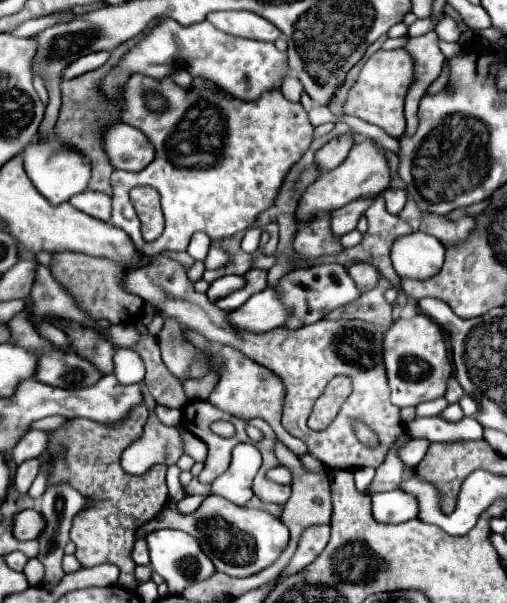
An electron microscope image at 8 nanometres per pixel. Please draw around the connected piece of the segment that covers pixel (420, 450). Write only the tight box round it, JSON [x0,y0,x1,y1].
[400,439,430,467]

